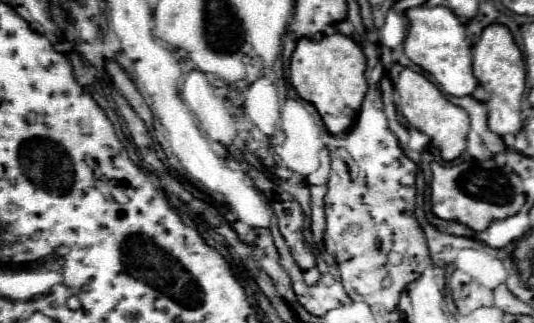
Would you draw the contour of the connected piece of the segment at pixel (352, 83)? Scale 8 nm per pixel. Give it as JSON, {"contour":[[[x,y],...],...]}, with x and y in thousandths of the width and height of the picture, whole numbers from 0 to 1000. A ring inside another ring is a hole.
{"contour":[[[625,99],[596,130],[581,118],[558,124],[543,198],[543,254],[562,303],[592,328],[614,409],[633,415],[659,390],[667,365],[667,334],[674,334],[670,322],[678,322],[685,297],[689,254],[682,241],[682,223],[685,173],[678,161],[678,142],[670,142],[667,124],[655,111]]]}

